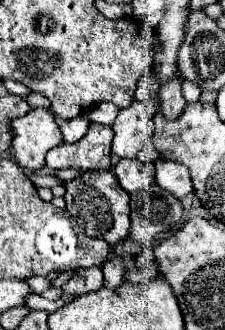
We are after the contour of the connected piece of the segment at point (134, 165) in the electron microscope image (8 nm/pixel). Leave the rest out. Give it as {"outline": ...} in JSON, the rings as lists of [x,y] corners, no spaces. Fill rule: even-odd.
{"outline":[[[127,158],[115,164],[113,174],[117,176],[121,188],[131,194],[151,186],[151,182],[155,180],[155,164],[143,164],[137,158]]]}

